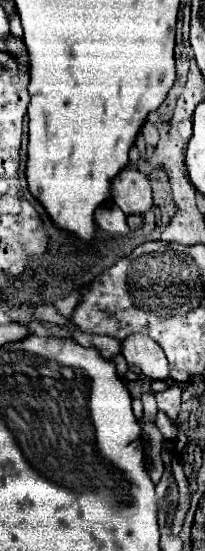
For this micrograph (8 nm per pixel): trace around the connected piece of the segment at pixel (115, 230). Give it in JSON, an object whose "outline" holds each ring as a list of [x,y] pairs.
{"outline":[[[108,202],[96,210],[96,224],[110,234],[122,234],[122,236],[130,234],[124,212],[112,202]]]}

